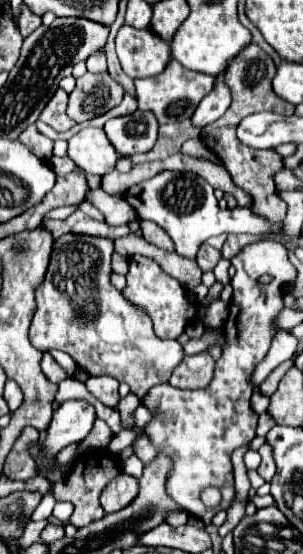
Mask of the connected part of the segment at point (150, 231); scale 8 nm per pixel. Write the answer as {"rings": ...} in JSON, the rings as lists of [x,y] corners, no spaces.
{"rings":[[[141,220],[141,232],[143,232],[143,238],[153,242],[155,246],[159,246],[163,250],[173,250],[173,242],[171,242],[169,234],[165,234],[165,230],[161,226],[157,226],[155,222]]]}

